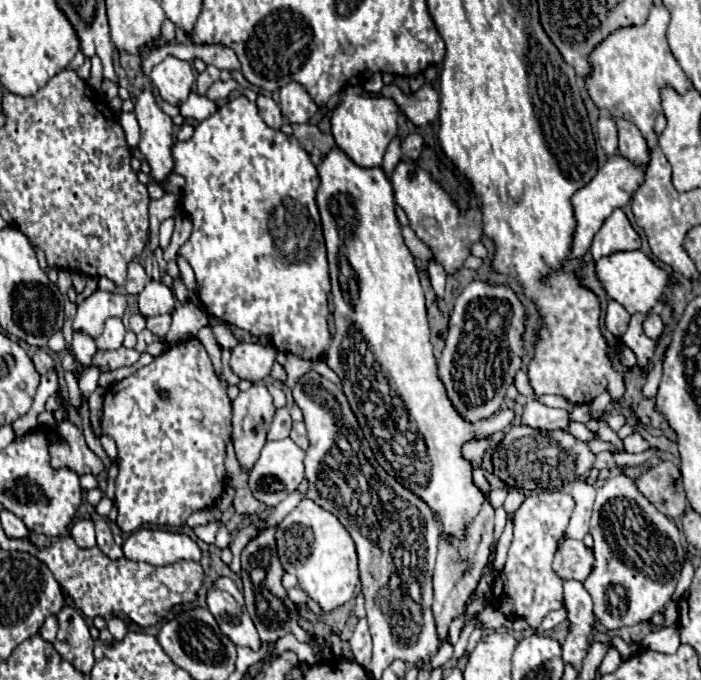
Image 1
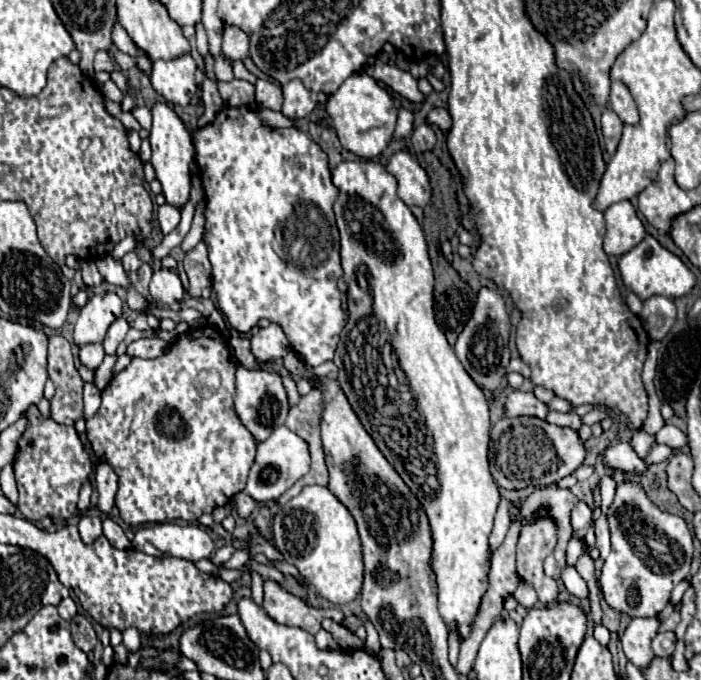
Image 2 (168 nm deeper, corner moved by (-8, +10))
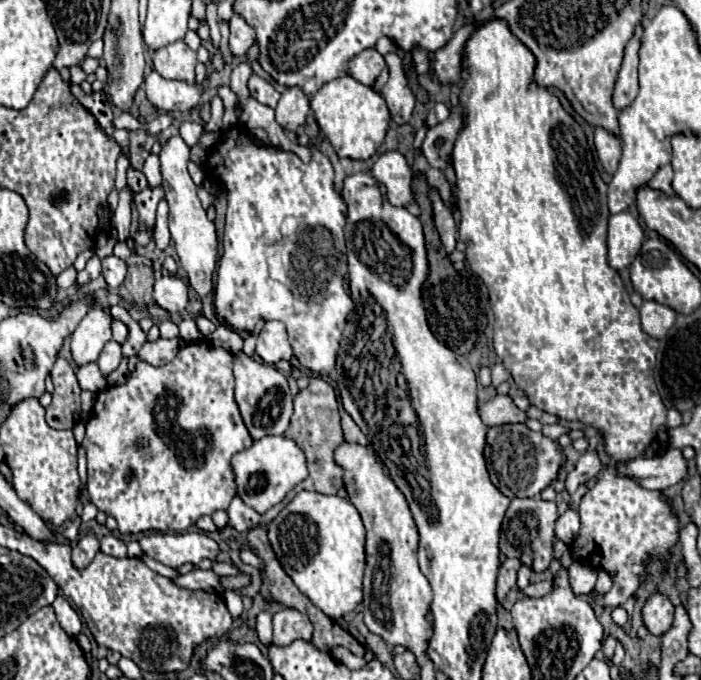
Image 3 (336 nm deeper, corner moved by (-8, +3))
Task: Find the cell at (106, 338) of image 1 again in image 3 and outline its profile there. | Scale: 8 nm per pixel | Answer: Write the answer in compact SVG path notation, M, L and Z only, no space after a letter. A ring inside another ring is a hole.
M108 341L98 357L98 367L102 371L102 375L110 375L118 365L120 365L120 359L122 359L122 349L120 349L120 343L116 341Z

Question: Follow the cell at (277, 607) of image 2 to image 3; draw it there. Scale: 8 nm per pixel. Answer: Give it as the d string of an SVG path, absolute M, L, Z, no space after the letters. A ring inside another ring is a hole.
M282 609L274 615L274 645L284 647L296 639L308 641L312 637L312 623L308 615L296 609Z

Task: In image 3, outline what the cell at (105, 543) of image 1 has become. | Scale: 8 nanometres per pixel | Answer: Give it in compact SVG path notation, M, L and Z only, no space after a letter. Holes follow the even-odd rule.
M106 535L100 541L100 551L106 555L112 555L112 557L126 557L126 545L116 535Z

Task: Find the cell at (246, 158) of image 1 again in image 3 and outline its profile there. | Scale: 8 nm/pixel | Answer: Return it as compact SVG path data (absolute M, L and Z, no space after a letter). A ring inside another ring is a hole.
M236 125L228 131L224 143L220 143L216 149L210 151L208 161L206 161L206 171L208 175L212 175L216 181L220 181L226 191L228 191L228 209L226 209L226 229L224 229L224 237L222 237L222 245L224 245L224 253L220 259L220 267L218 267L218 283L216 283L216 311L218 315L234 329L238 331L246 331L250 333L256 325L258 319L276 319L282 321L288 329L288 339L292 345L294 355L298 357L298 361L310 369L312 373L318 375L328 375L334 365L336 365L336 353L338 353L338 345L340 345L340 337L342 331L346 327L346 317L348 313L354 309L354 303L348 295L348 291L344 289L344 275L348 269L348 261L346 261L346 239L344 239L344 225L346 225L346 203L342 201L342 197L334 191L334 169L332 163L328 161L328 157L324 157L318 149L312 149L312 159L310 163L304 163L298 155L294 155L292 151L280 151L276 147L258 147L254 145L254 141L250 139L248 131L242 125Z

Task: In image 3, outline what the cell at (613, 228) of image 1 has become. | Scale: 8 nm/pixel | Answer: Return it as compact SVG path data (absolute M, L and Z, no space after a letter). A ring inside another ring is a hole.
M628 211L610 215L607 229L607 256L610 267L630 267L642 247L642 239L644 231Z

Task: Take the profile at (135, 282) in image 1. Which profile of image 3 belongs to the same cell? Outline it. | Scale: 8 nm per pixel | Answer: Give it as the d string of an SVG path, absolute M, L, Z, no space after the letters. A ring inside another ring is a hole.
M114 255L102 259L102 275L110 287L120 287L126 277L126 263Z

